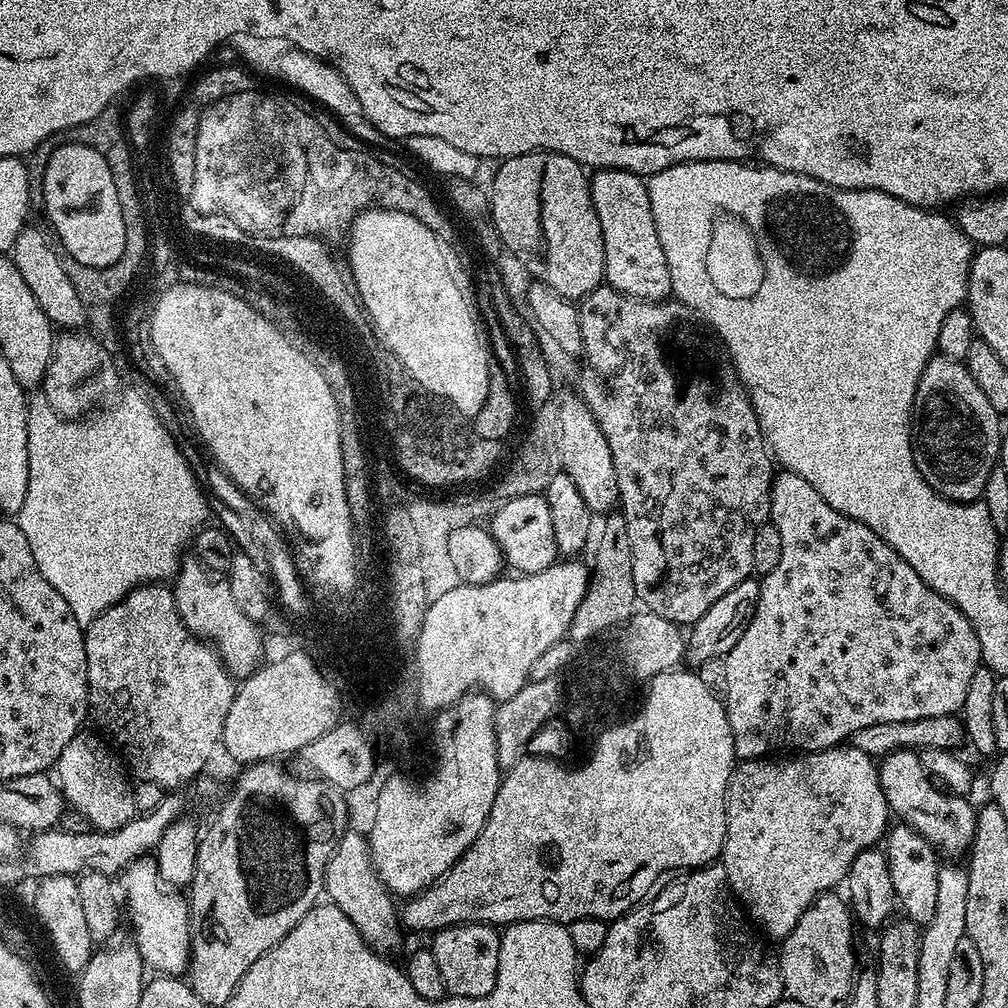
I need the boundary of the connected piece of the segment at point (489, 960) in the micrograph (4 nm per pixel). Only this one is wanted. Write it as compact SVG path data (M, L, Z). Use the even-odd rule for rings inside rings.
M469 922L452 924L448 928L437 928L431 937L430 947L434 958L438 958L438 967L442 969L442 978L446 982L449 993L453 996L485 996L494 990L498 978L498 950L501 933L491 924Z

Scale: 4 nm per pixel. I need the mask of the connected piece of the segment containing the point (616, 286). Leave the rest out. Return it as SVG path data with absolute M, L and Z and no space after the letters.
M621 168L593 171L590 183L592 201L602 226L604 278L607 287L639 300L667 301L672 296L670 266L666 266L666 254L662 254L662 242L658 242L647 183L635 172Z

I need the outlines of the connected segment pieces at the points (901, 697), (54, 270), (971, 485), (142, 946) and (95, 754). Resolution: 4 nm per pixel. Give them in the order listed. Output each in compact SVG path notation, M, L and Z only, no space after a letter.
M780 470L772 477L772 485L766 499L766 512L770 515L770 522L782 537L782 558L770 574L766 574L759 581L760 593L756 599L756 607L748 625L744 627L742 638L723 657L724 664L724 692L722 699L724 709L728 712L728 721L732 727L734 750L741 761L754 760L776 754L779 748L796 748L801 753L821 752L823 748L835 748L843 745L858 730L866 726L874 726L882 722L914 722L931 716L948 716L959 713L962 702L966 702L966 686L970 686L970 678L974 670L982 666L980 658L980 643L972 623L945 596L935 592L930 585L922 580L910 566L910 562L903 560L896 551L887 544L870 526L834 510L798 474L787 470Z
M25 226L12 247L10 253L12 261L14 266L18 266L18 274L22 274L26 286L30 286L30 290L33 291L34 298L38 298L38 306L42 306L42 310L51 324L60 330L83 329L86 324L85 311L82 302L75 294L73 273L68 273L64 269L65 257L58 251L57 245L50 239L49 233L45 232L40 228Z
M939 354L933 355L922 370L922 378L914 394L912 453L922 478L938 495L948 500L957 500L959 504L970 504L983 497L987 478L992 469L997 467L1000 455L1000 420L1001 413L996 412L994 406L990 406L986 399L986 394L978 390L978 382L974 382L967 363L951 360Z
M155 859L133 860L123 869L122 876L124 876L122 900L126 905L126 916L127 919L128 916L132 919L131 935L145 965L149 969L157 968L155 971L160 974L182 973L180 971L183 968L185 971L189 967L192 951L189 901L185 897L183 900L179 891L170 890L169 885L164 883L164 879L156 869Z
M88 730L77 732L74 738L70 738L66 750L62 750L56 759L54 772L71 811L73 808L74 811L81 812L92 823L89 825L93 829L112 832L115 828L124 827L137 815L135 794L133 785L128 784L130 776L125 765L117 759L113 749L99 735L96 736L91 736Z

